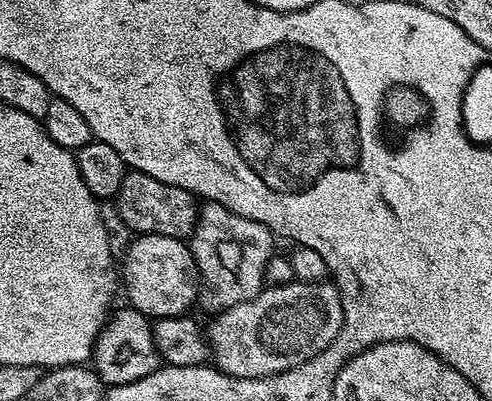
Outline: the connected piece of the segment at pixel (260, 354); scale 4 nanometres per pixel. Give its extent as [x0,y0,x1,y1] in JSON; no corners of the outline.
[208,282,342,378]

